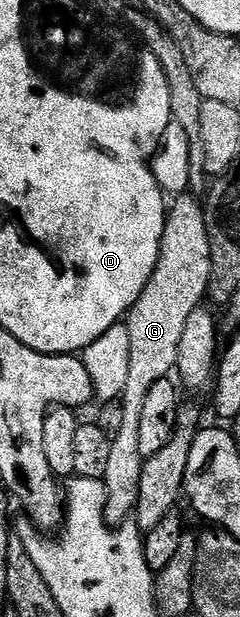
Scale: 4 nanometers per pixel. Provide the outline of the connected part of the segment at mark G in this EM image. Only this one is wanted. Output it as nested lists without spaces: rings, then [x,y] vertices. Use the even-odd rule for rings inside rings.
[[[190,193],[178,195],[170,203],[167,211],[167,223],[163,239],[159,245],[159,259],[155,265],[155,271],[151,274],[151,279],[147,282],[147,287],[141,292],[141,296],[135,301],[134,306],[130,307],[129,313],[125,318],[125,325],[129,334],[129,380],[125,384],[121,395],[122,414],[119,422],[119,431],[114,431],[111,447],[109,448],[109,465],[105,467],[105,472],[101,479],[107,499],[105,500],[105,512],[107,525],[115,528],[128,521],[129,516],[134,515],[135,505],[139,499],[139,485],[141,484],[141,472],[143,471],[144,456],[139,451],[139,424],[141,422],[141,404],[149,396],[151,386],[159,381],[166,379],[167,374],[176,369],[175,361],[179,351],[179,341],[185,320],[195,310],[200,309],[199,302],[209,294],[211,284],[211,245],[207,235],[207,221],[203,215],[204,207]]]

